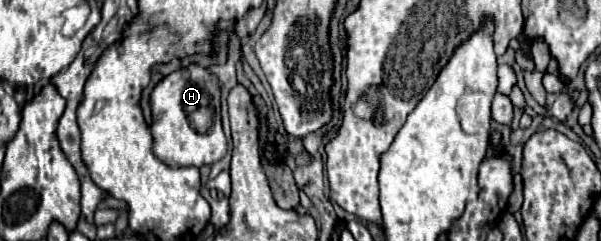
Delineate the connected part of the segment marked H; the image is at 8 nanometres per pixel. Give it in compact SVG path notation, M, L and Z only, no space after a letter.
M189 64L165 76L151 92L151 112L153 112L153 154L173 166L207 166L221 160L227 152L227 140L221 128L221 82L217 76L199 64Z

